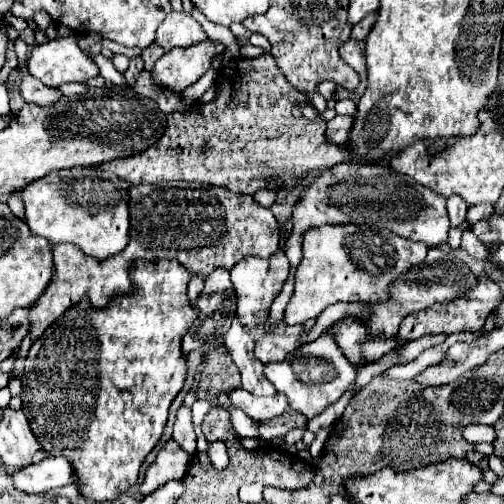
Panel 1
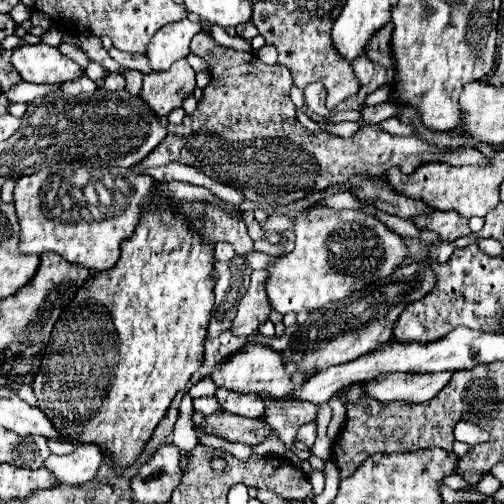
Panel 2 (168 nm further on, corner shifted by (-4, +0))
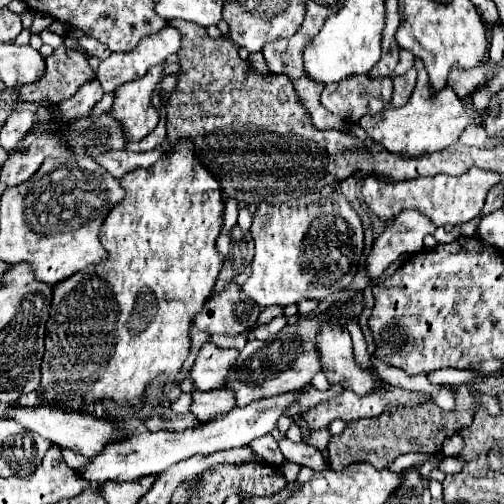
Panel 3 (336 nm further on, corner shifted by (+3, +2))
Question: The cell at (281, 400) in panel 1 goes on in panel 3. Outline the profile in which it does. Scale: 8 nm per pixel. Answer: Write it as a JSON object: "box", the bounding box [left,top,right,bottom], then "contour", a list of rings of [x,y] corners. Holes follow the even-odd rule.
{"box":[191,390,235,422],"contour":[[[211,390],[211,392],[193,392],[193,406],[191,414],[197,416],[199,420],[207,422],[209,418],[215,418],[217,414],[227,414],[233,410],[235,404],[235,392],[229,390]]]}

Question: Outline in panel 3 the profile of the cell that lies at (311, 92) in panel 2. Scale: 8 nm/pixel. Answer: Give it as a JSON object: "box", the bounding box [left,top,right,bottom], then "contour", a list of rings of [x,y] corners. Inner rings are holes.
{"box":[321,76,391,124],"contour":[[[353,76],[345,82],[329,84],[321,92],[321,104],[341,116],[347,124],[357,124],[365,114],[381,112],[391,98],[391,78]]]}

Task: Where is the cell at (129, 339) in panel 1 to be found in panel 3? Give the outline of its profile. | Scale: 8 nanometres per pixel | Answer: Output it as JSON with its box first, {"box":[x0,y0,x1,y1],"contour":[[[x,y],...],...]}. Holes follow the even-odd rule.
{"box":[39,142,223,412],"contour":[[[179,142],[151,168],[139,168],[121,178],[125,200],[109,212],[99,234],[103,248],[109,252],[107,262],[85,268],[55,286],[39,382],[45,406],[85,412],[87,406],[109,398],[119,406],[139,410],[145,404],[145,390],[155,378],[167,376],[173,380],[181,374],[181,366],[191,352],[189,330],[193,318],[213,294],[223,266],[223,256],[215,250],[223,224],[221,188],[211,172],[193,158],[191,148],[189,142]]]}

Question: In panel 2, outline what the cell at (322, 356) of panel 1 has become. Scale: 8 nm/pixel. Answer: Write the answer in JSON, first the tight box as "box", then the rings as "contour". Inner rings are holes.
{"box":[210,344,306,398],"contour":[[[246,344],[242,350],[238,350],[236,354],[232,354],[222,368],[214,370],[210,374],[212,382],[218,388],[226,388],[232,392],[240,392],[240,394],[258,394],[258,396],[272,396],[272,398],[280,398],[284,396],[284,392],[290,392],[292,388],[298,388],[298,384],[304,382],[306,376],[290,376],[284,370],[284,364],[280,360],[280,354],[266,348],[266,346],[258,346],[258,344]]]}

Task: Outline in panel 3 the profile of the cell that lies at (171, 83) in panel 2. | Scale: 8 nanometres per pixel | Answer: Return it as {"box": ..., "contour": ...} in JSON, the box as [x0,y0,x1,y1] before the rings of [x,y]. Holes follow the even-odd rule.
{"box":[113,64,165,140],"contour":[[[157,64],[143,78],[125,82],[125,86],[115,90],[113,116],[121,122],[129,140],[141,140],[159,124],[159,112],[151,104],[151,98],[157,90],[163,70],[165,64]]]}

